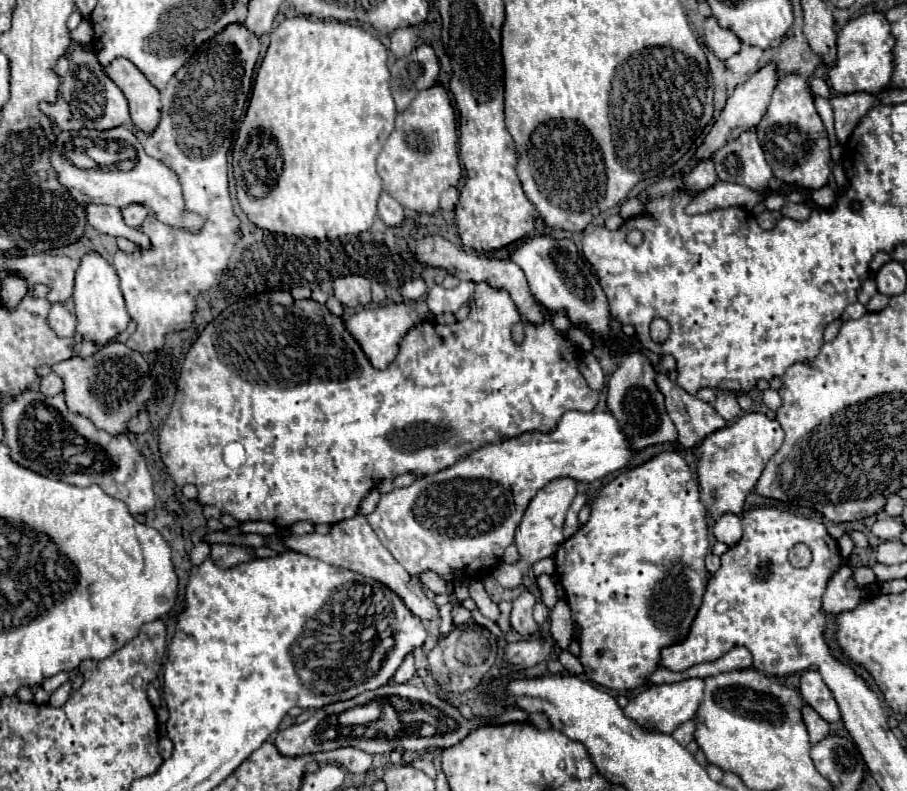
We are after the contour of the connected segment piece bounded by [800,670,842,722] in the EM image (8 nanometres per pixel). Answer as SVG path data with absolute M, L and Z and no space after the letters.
M806 670L800 676L800 694L808 706L812 706L826 722L838 722L842 720L840 708L830 692L830 688L824 684L822 676L814 670Z

